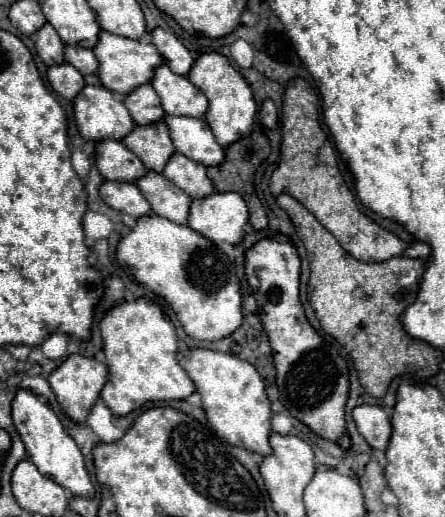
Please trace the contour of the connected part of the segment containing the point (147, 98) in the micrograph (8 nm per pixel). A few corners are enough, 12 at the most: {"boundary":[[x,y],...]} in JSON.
{"boundary":[[150,84],[126,96],[132,120],[140,126],[164,116],[160,98]]}

